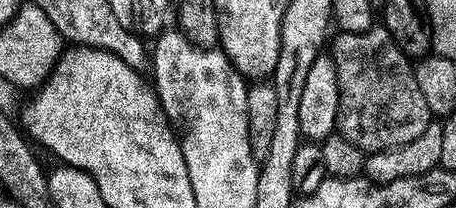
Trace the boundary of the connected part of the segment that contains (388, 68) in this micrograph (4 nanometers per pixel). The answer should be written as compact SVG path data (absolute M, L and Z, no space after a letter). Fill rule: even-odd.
M375 24L365 32L336 33L329 57L335 63L339 85L337 130L349 144L357 144L364 152L398 150L409 140L417 140L433 121L429 104L417 88L412 59L397 48L386 26Z

